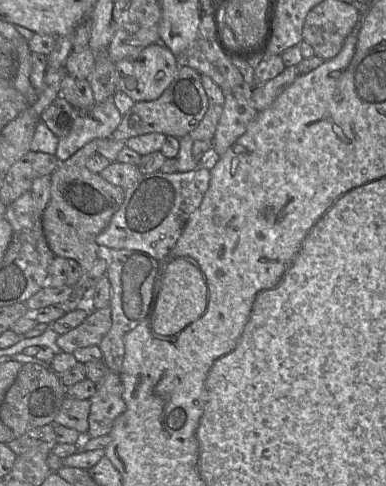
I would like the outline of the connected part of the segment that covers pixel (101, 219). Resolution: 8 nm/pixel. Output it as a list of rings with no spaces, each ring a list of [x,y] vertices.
[[[94,139],[85,144],[70,158],[60,162],[58,168],[51,176],[51,197],[42,213],[43,230],[51,251],[57,257],[76,260],[81,266],[82,275],[79,282],[75,285],[73,293],[73,295],[81,298],[81,306],[91,306],[92,291],[94,289],[92,288],[91,271],[96,260],[101,255],[101,250],[115,250],[101,248],[97,244],[96,239],[109,226],[112,217],[120,209],[125,198],[124,188],[111,184],[100,173],[92,172],[86,166],[86,160],[98,153],[98,148],[103,142],[104,139]]]

